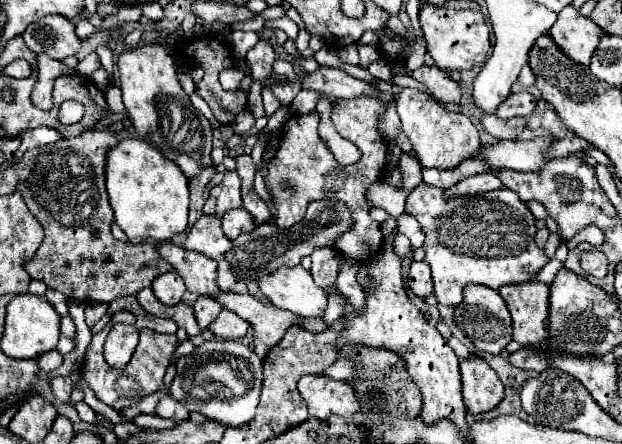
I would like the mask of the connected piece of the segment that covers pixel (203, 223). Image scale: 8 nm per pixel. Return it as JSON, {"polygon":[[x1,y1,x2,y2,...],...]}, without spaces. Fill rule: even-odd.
{"polygon":[[202,215,202,219,190,229,184,247,210,259,220,259,232,247,232,241,224,235,216,215]]}

